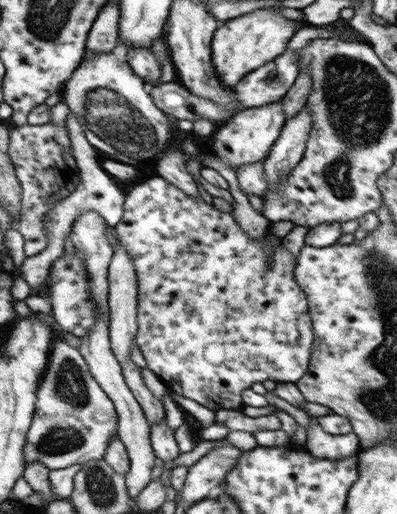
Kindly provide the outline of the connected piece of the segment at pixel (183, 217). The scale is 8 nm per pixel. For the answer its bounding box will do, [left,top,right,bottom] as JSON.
[114,175,315,413]

